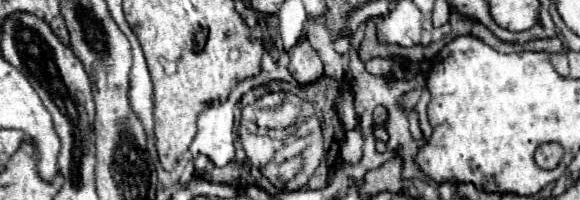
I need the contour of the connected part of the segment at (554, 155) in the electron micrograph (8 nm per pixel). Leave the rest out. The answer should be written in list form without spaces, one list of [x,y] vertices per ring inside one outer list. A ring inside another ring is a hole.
[[[556,142],[540,144],[540,146],[536,148],[534,162],[536,162],[540,168],[544,168],[544,170],[552,170],[552,168],[556,168],[556,166],[560,164],[562,156],[564,156],[564,150],[562,150],[560,144],[556,144]]]

